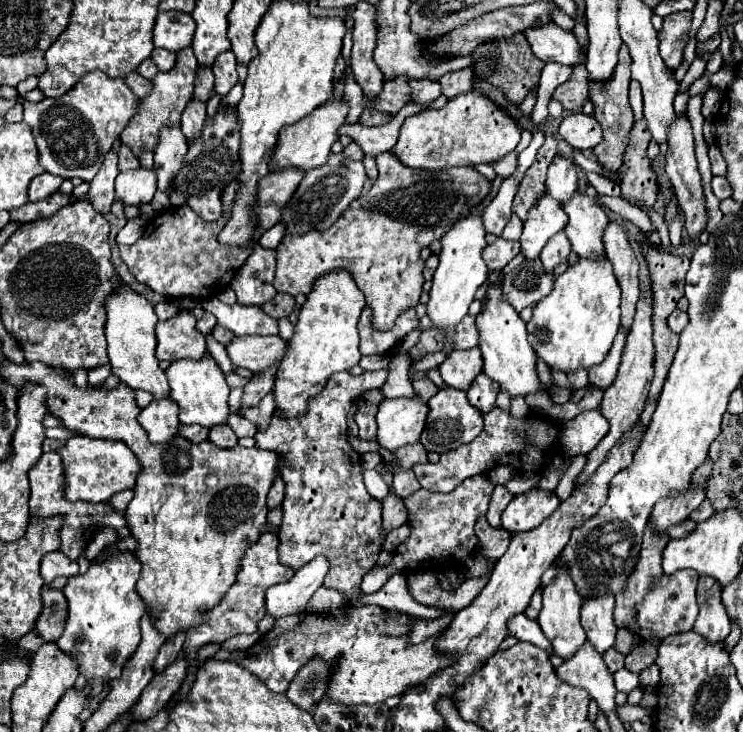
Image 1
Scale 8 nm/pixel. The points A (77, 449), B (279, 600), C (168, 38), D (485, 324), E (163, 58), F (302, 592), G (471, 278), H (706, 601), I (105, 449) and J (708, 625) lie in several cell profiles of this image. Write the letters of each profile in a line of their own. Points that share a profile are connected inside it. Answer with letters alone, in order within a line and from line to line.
A I
B F
C
D
E
G
H J

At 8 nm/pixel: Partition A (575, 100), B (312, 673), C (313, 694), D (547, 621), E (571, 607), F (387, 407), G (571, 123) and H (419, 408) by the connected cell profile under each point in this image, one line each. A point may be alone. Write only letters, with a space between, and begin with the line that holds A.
A
B C
D E
F H
G

